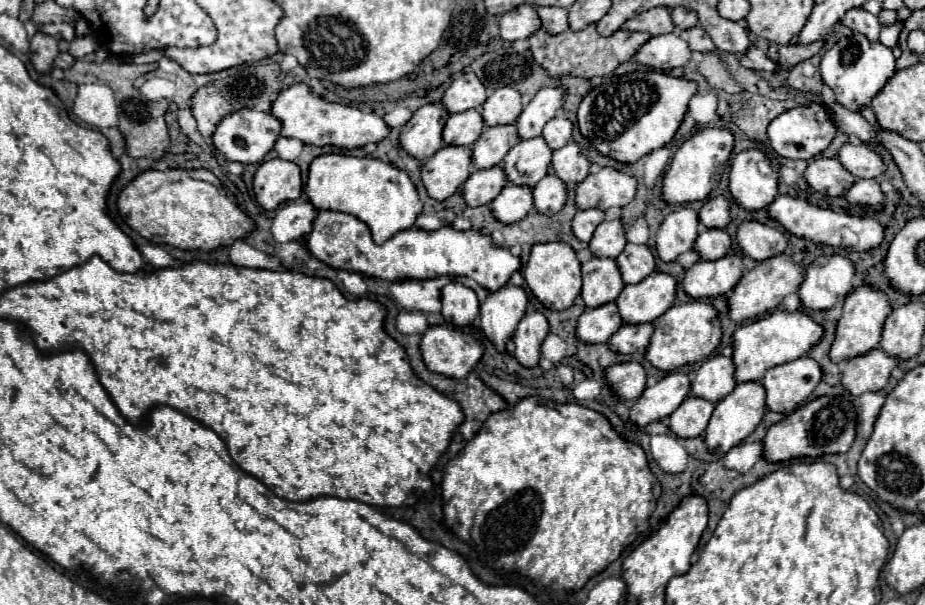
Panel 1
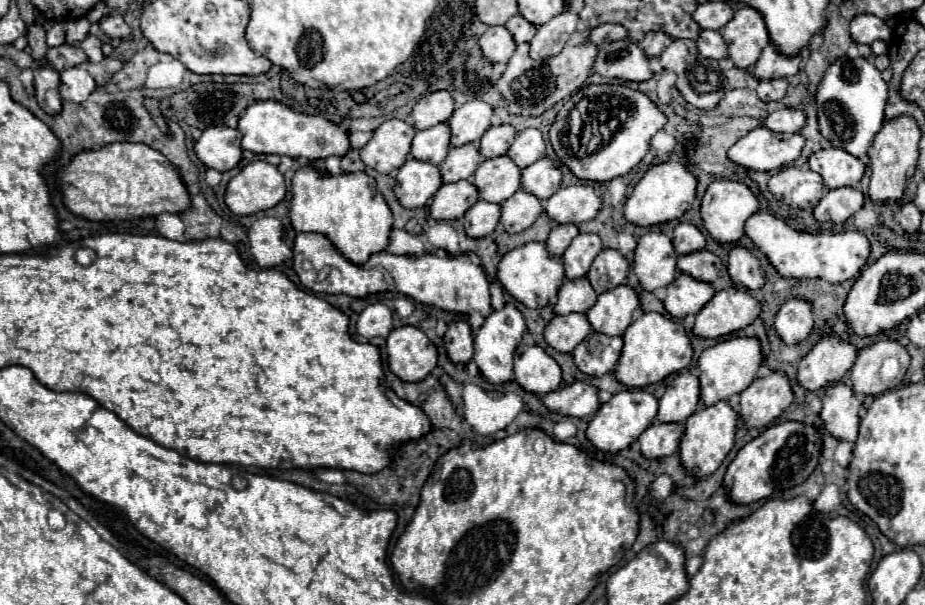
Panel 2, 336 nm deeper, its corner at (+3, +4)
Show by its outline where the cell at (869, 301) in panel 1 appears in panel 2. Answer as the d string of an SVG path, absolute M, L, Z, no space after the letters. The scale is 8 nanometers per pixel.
M836 334L822 336L798 364L798 382L808 390L838 382L856 360L856 346Z

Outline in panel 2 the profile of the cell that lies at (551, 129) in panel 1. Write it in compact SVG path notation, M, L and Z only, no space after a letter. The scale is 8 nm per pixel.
M528 128L516 136L516 140L512 142L512 146L508 148L506 154L520 168L526 168L526 166L534 164L536 160L540 160L544 156L544 152L546 152L546 144L544 144L542 132L538 128Z

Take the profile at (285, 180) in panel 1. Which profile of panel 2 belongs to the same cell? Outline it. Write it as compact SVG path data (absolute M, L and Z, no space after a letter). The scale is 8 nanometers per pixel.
M256 160L244 166L226 188L226 204L238 214L256 214L270 210L286 196L286 182L278 166Z

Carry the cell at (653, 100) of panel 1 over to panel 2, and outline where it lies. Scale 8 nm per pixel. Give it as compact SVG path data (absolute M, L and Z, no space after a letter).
M624 84L586 86L560 108L550 128L550 142L560 162L578 178L608 182L616 176L626 176L648 154L652 136L666 122L666 114L640 90Z

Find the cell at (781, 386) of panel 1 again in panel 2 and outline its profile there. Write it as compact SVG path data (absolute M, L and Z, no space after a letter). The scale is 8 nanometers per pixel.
M772 372L754 380L740 394L740 416L750 428L764 428L774 422L790 404L794 392L786 372Z

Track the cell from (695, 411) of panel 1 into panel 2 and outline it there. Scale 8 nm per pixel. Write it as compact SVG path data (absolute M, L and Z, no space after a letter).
M658 422L640 434L638 444L646 458L664 458L678 450L686 426L678 422Z

